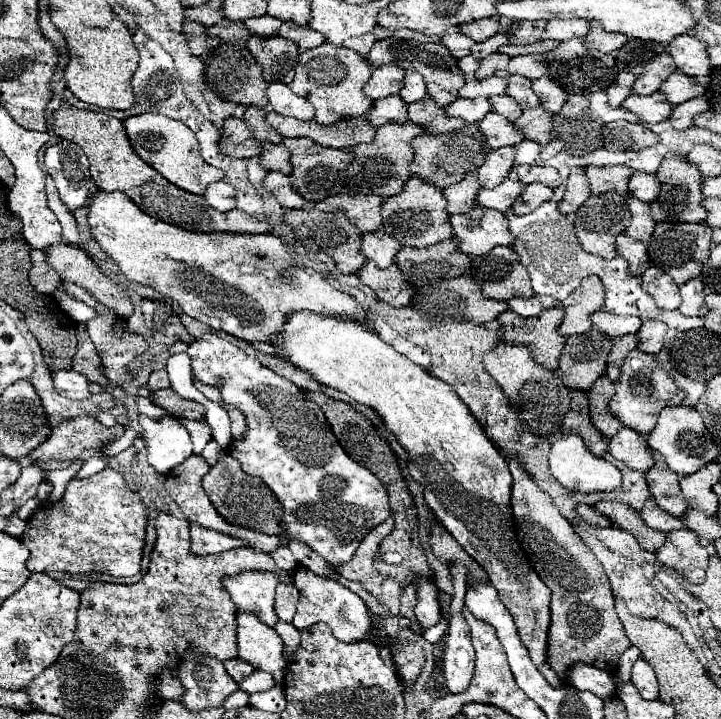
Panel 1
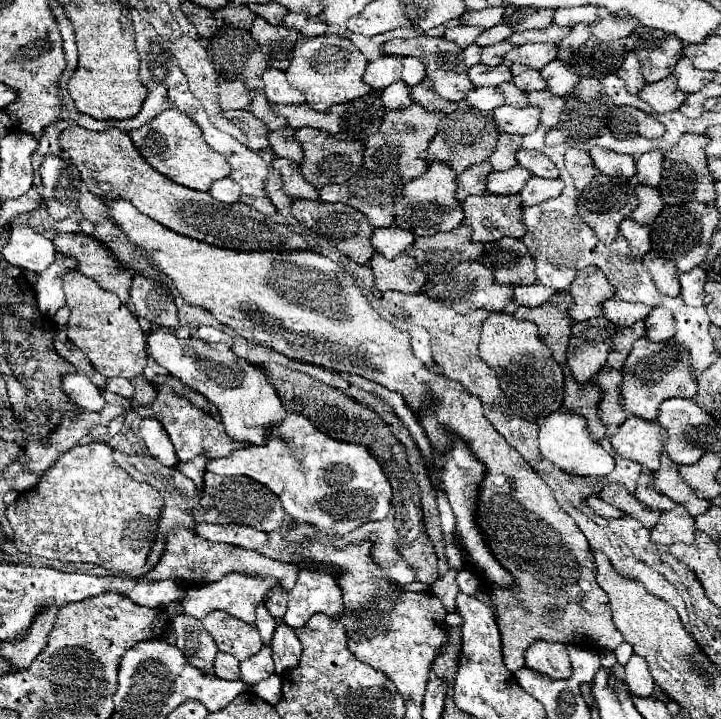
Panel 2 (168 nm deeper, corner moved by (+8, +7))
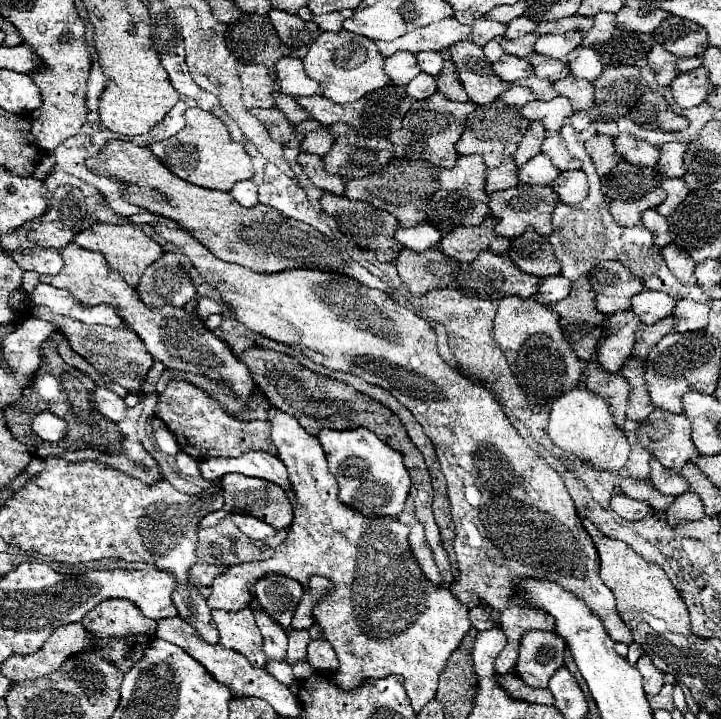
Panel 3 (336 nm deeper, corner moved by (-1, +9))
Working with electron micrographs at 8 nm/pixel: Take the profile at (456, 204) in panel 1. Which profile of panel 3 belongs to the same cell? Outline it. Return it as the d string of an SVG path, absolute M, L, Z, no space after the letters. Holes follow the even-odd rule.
M502 160L502 164L498 168L488 168L486 170L486 186L484 186L486 194L516 186L518 184L516 170L518 170L518 166L514 164L514 160Z

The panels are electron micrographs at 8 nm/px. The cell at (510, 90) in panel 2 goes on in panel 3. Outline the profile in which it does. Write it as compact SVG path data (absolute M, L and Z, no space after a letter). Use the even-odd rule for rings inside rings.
M528 76L524 80L518 82L520 86L526 86L530 88L538 100L552 100L558 96L558 92L552 88L552 82L550 80L540 80L538 76Z

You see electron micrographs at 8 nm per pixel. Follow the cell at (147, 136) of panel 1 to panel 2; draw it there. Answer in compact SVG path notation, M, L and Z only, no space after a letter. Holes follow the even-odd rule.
M171 108L159 114L151 124L129 132L139 154L163 176L169 180L187 186L191 190L209 190L215 180L227 178L231 174L231 166L223 154L209 148L203 138L201 128L181 110Z

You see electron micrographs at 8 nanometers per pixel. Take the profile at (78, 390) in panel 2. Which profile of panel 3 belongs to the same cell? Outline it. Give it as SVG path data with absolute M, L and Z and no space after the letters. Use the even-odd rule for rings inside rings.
M96 386L94 392L92 392L92 402L100 410L100 414L106 416L112 422L118 422L118 420L122 420L126 416L124 400L118 394L114 394L112 390L108 390L108 388Z

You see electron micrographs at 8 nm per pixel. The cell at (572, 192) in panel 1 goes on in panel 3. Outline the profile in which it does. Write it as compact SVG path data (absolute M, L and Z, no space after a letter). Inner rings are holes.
M596 136L596 140L586 142L586 154L592 158L594 166L596 166L596 174L602 178L606 176L622 158L620 154L614 150L612 138L610 136Z

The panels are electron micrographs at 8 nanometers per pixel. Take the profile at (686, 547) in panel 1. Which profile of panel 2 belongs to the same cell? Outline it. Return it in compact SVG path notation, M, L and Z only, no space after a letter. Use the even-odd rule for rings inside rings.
M677 504L675 510L659 516L659 522L651 530L651 538L657 544L691 544L695 542L695 530L695 518Z

